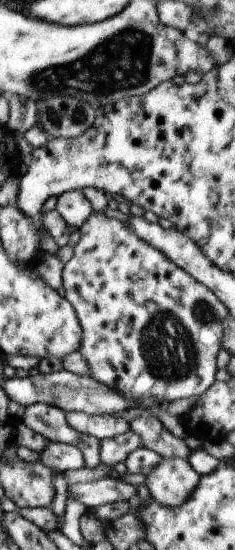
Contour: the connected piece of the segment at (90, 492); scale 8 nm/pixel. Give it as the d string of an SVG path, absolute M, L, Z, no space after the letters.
M102 479L91 483L74 483L68 486L68 497L71 496L87 509L115 503L129 501L137 494L136 486L129 485L120 479Z

